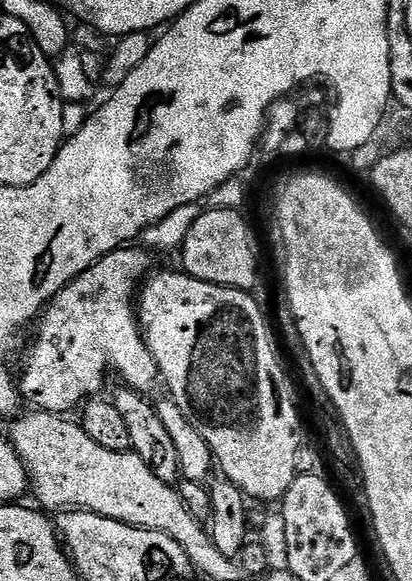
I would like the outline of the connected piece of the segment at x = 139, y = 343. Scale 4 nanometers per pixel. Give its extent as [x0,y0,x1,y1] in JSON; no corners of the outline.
[20,245,159,415]

